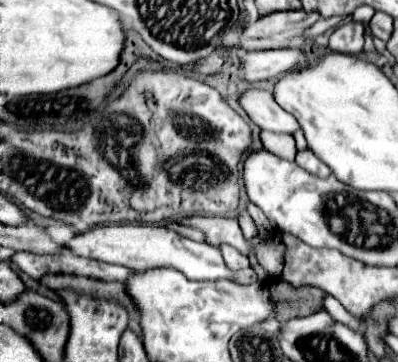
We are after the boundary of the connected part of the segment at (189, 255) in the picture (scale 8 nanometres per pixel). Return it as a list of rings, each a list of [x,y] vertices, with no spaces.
[[[151,224],[97,226],[93,230],[83,232],[83,234],[75,234],[69,242],[63,244],[63,248],[67,252],[71,252],[73,256],[93,258],[93,260],[107,262],[107,264],[121,264],[121,266],[127,266],[131,270],[171,266],[171,268],[183,272],[185,276],[189,276],[189,280],[219,280],[219,278],[225,278],[225,280],[239,282],[239,284],[253,284],[257,280],[257,276],[251,268],[231,272],[225,266],[223,256],[217,248],[211,248],[203,242],[183,238],[175,230],[167,230],[161,224],[155,224],[155,226],[151,226]]]

